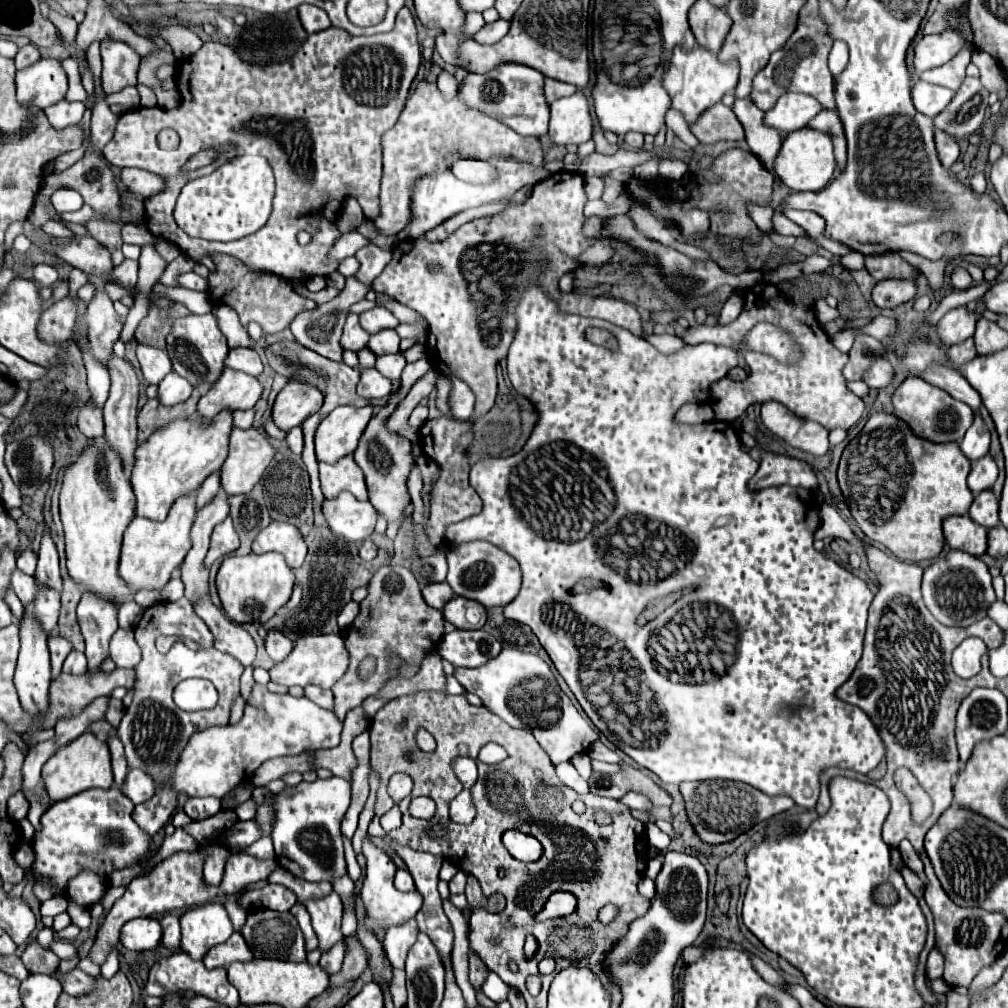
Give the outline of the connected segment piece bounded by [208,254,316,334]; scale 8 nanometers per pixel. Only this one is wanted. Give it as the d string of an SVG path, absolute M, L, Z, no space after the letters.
M212 254L212 262L216 266L214 272L210 272L210 300L212 304L228 304L232 306L240 322L246 326L250 320L258 322L264 330L264 334L276 334L290 326L290 322L304 310L316 308L316 302L300 296L292 290L292 284L280 276L274 276L272 272L254 272L246 264L242 264L238 258L232 258L228 254Z

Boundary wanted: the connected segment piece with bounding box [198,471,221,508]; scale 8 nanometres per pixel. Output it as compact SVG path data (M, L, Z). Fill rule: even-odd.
M220 471L211 474L198 490L198 508L202 508L220 489Z

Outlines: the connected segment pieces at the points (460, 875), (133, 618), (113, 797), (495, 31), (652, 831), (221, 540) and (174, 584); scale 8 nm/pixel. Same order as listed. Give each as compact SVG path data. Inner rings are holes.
M458 870L458 872L456 872L456 878L448 882L448 886L450 886L450 894L464 894L466 878L468 878L468 874L462 872L462 870Z
M134 600L126 602L122 606L122 610L118 612L119 627L125 630L134 630L142 618L142 612L144 612L144 608L140 604L136 604Z
M90 788L68 800L58 800L42 816L42 832L34 838L36 862L34 868L48 876L60 890L66 890L66 882L72 874L78 874L82 866L98 870L98 874L110 874L112 870L126 868L136 862L142 852L144 834L132 820L134 804L118 788L102 790Z
M500 18L500 20L496 20L494 24L486 24L486 26L474 36L474 40L482 42L482 44L494 44L494 42L498 42L500 38L504 38L504 36L508 34L508 30L510 30L510 22Z
M646 828L646 834L648 834L650 846L656 846L658 850L664 850L670 844L670 838L662 830L658 830L658 828Z
M228 516L224 522L220 522L214 532L212 532L212 540L210 540L210 550L208 550L208 556L204 560L204 566L210 568L214 560L222 558L222 556L228 556L232 554L234 550L238 550L240 546L240 540L238 540L238 534L232 526L232 518Z
M172 576L172 580L162 588L162 600L175 601L184 596L184 584L178 576Z

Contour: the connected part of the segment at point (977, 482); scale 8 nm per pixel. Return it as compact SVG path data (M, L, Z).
M990 454L978 458L978 462L972 462L972 472L968 476L968 486L974 494L980 494L982 490L992 488L992 484L998 478L998 466Z

